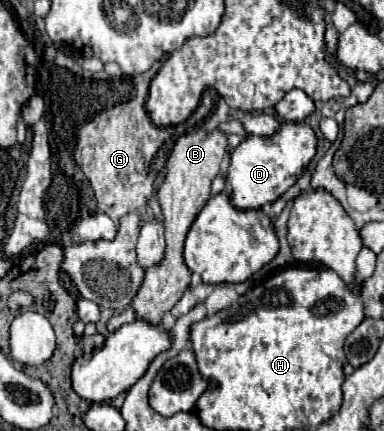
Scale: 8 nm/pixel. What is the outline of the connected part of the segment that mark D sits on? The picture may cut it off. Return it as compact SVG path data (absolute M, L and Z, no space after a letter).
M283 123L277 135L255 137L249 135L233 151L229 151L229 165L225 183L231 189L231 205L235 209L261 209L277 201L291 185L297 183L303 169L311 163L317 149L317 137L309 125Z

